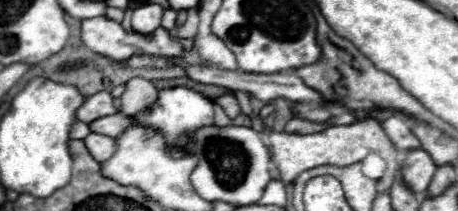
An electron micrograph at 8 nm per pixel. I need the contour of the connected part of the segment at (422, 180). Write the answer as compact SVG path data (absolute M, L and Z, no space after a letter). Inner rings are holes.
M422 149L410 151L400 169L400 177L406 177L406 185L410 185L414 193L424 193L434 173L436 173L436 165L430 159L430 155Z

